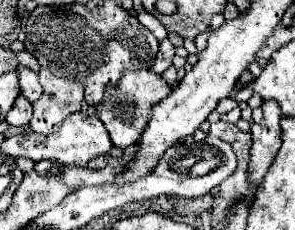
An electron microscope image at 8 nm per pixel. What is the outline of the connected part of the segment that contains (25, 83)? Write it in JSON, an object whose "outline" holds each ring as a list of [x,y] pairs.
{"outline":[[[18,67],[18,81],[20,81],[20,91],[22,95],[34,103],[42,95],[42,87],[38,83],[38,75],[26,67]]]}

